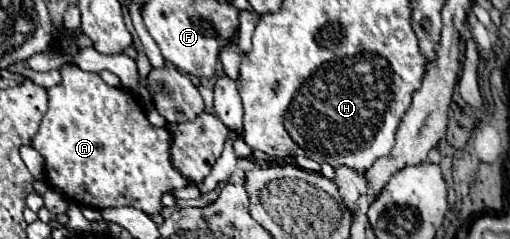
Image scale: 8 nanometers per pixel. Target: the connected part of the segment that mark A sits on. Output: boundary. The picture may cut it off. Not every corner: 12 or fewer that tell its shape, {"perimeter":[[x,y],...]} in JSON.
{"perimeter":[[62,65],[32,147],[70,203],[164,213],[190,181],[132,91]]}

